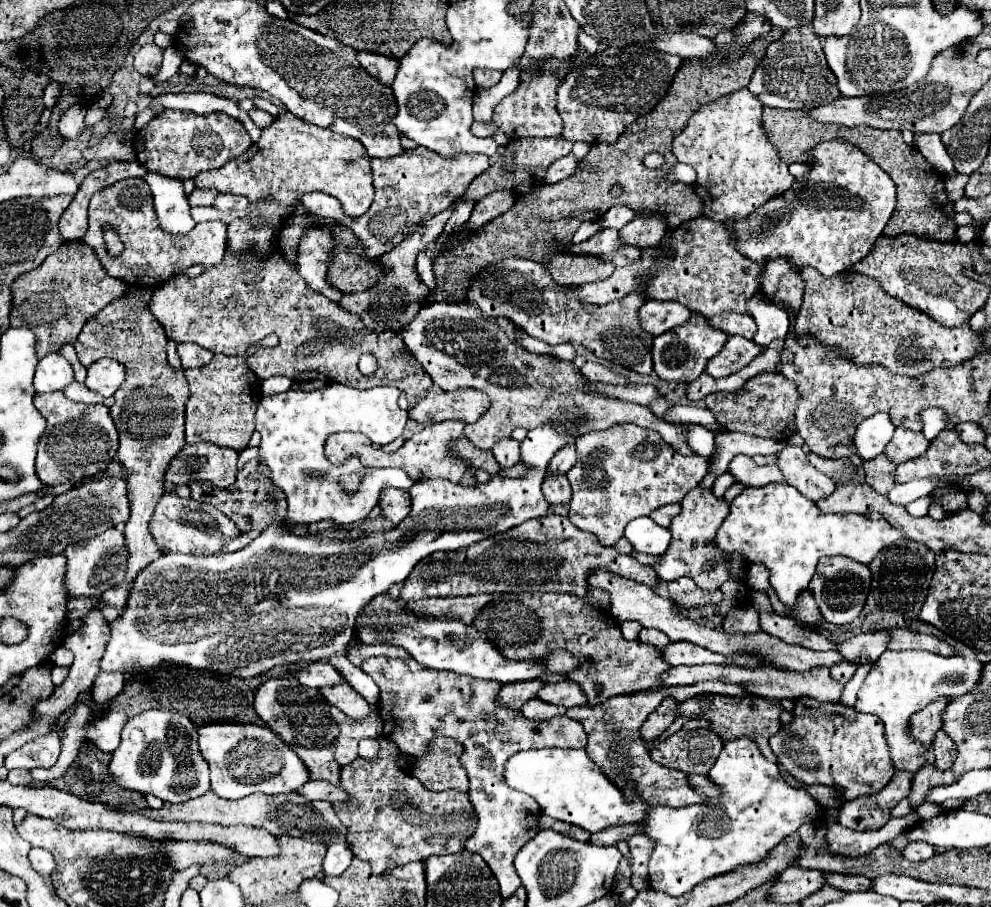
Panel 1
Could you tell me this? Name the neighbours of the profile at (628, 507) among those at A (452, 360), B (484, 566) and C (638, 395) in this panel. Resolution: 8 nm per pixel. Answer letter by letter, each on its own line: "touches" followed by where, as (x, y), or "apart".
A: touches (641, 426)
B: touches (588, 532)
C: apart

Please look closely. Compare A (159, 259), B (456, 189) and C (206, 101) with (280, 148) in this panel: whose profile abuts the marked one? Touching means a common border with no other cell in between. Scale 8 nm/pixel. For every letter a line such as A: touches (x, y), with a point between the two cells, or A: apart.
A: touches (226, 237)
B: touches (340, 200)
C: touches (258, 140)

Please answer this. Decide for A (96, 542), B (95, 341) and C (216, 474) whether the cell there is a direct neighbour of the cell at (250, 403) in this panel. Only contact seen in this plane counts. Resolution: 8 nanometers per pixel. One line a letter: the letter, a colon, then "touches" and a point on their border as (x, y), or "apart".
A: apart
B: touches (185, 405)
C: touches (212, 445)

